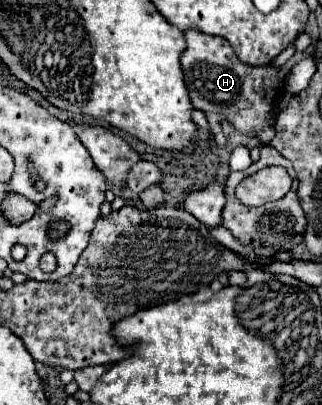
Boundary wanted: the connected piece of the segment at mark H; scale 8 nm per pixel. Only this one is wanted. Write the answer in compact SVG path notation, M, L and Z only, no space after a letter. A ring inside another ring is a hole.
M196 30L186 32L186 50L182 54L182 70L186 78L186 88L196 110L202 110L208 116L212 132L220 130L220 124L226 120L238 132L258 138L262 144L268 144L274 138L274 118L272 110L276 100L284 94L284 82L278 76L278 66L248 66L238 60L228 40L220 36L208 36ZM272 68L274 68L274 92L272 92Z

